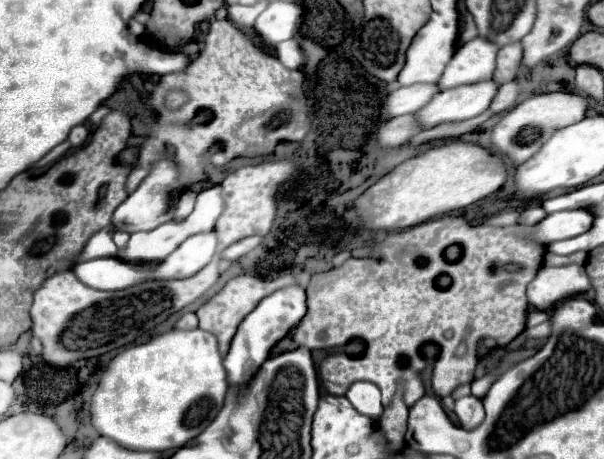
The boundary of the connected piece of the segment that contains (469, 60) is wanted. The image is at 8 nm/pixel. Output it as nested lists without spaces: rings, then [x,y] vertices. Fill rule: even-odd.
[[[482,37],[460,45],[436,85],[440,87],[440,91],[444,91],[458,85],[490,79],[496,69],[496,51],[498,47]]]

